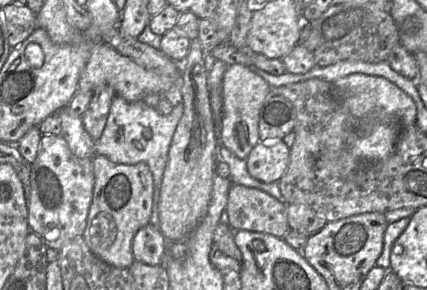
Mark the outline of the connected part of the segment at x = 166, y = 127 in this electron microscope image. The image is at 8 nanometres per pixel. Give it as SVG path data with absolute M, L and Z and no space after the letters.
M116 96L111 103L102 135L95 142L96 154L104 155L117 164L144 162L153 175L154 187L161 186L168 162L169 148L183 113L182 103L174 106L169 115L162 115L143 100L128 102L121 96Z

